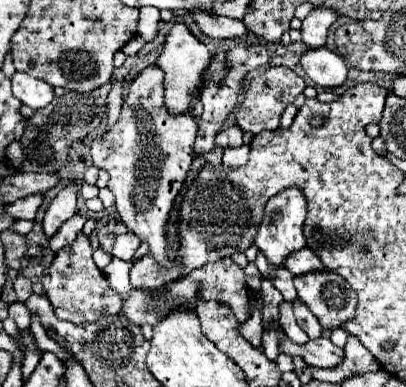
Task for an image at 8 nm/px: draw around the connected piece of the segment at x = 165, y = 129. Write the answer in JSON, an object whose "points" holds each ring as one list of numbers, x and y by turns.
{"points":[[148,66,138,74,128,88,118,122,100,138,92,140,90,154,94,166,110,174,108,190,112,190,116,198,114,206,120,220,140,240,148,242,150,254,156,262,170,266,174,258,170,254,170,246,166,244,164,230,174,198,180,192,192,164,198,124,192,114,170,116,166,112,162,78,164,76,158,66]]}

